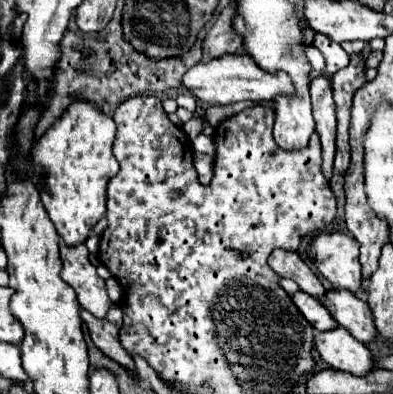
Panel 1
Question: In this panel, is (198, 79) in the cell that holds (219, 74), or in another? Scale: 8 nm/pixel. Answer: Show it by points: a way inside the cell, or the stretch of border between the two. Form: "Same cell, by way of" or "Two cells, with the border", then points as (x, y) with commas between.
Same cell, by way of (208, 74)

